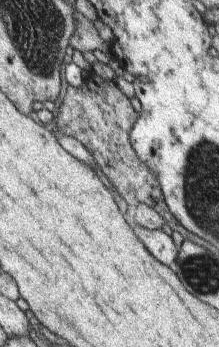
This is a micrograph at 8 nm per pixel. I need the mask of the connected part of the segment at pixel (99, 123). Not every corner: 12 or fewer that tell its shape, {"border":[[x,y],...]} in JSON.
{"border":[[86,74],[55,114],[129,206],[163,202],[129,139],[139,114]]}

